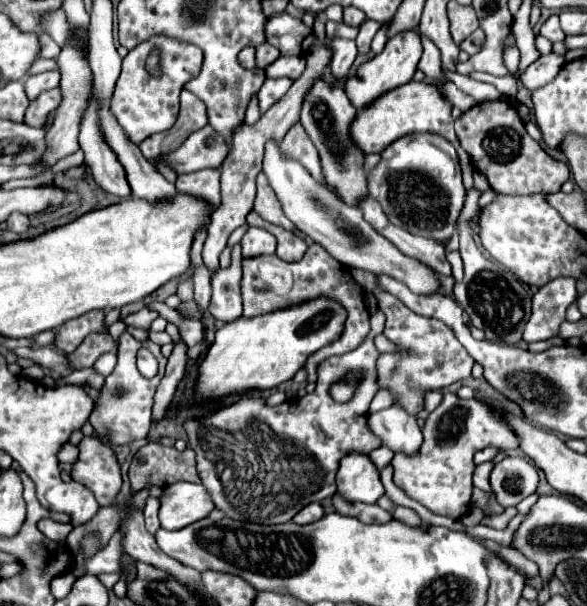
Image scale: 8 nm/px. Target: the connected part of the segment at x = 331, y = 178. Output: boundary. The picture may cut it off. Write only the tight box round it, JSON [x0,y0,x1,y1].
[301,79,367,205]

